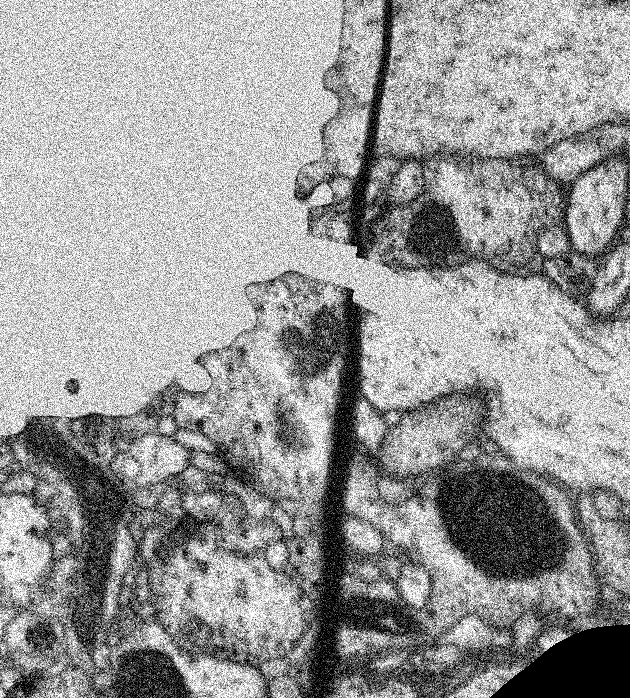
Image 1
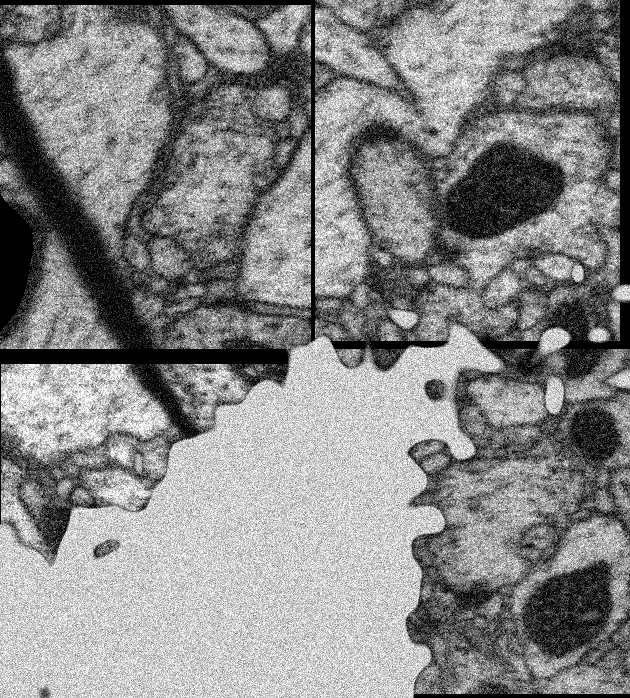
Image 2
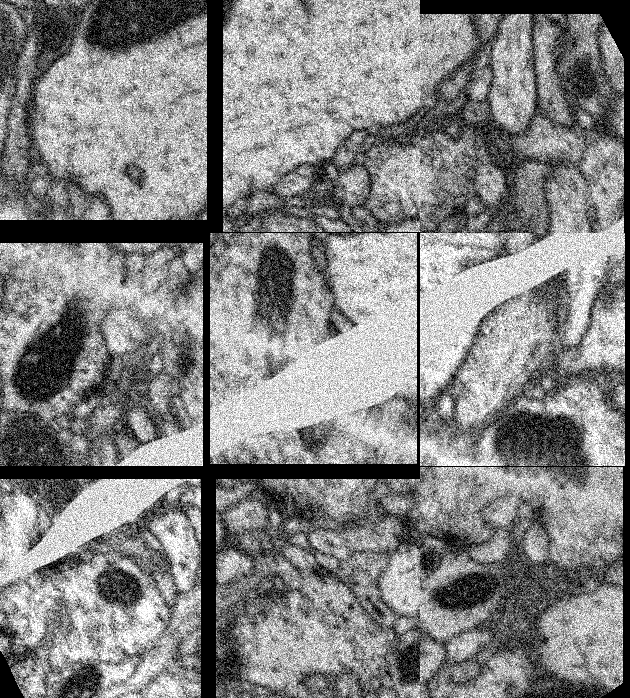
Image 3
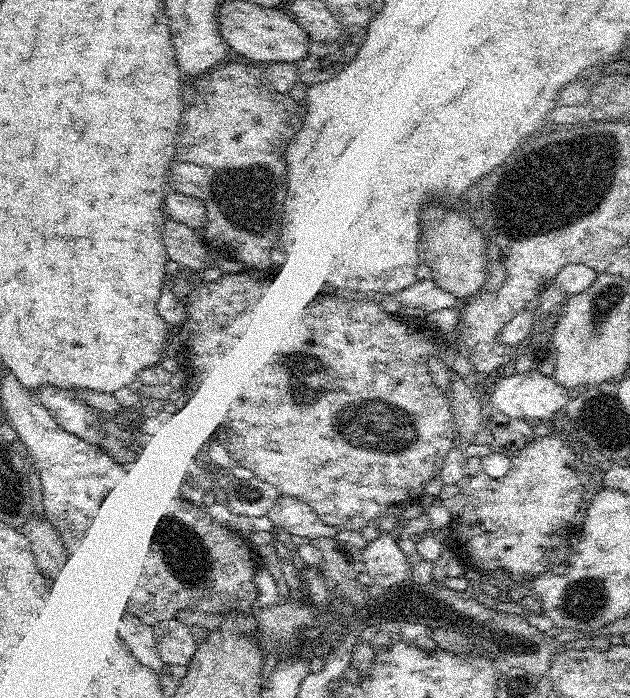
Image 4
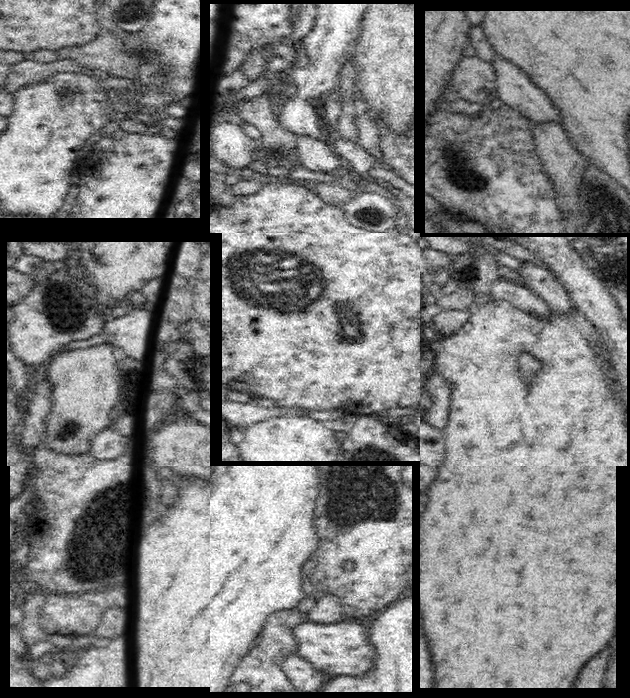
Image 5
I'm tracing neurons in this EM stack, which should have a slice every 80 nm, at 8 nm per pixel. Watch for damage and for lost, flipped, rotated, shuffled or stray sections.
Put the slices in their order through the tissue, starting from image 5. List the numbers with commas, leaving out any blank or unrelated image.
5, 4, 1, 2, 3

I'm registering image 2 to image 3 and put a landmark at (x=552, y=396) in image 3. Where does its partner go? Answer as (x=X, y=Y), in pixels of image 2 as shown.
(x=457, y=161)

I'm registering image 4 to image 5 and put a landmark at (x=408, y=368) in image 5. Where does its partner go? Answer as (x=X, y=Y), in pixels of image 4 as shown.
(x=214, y=316)

